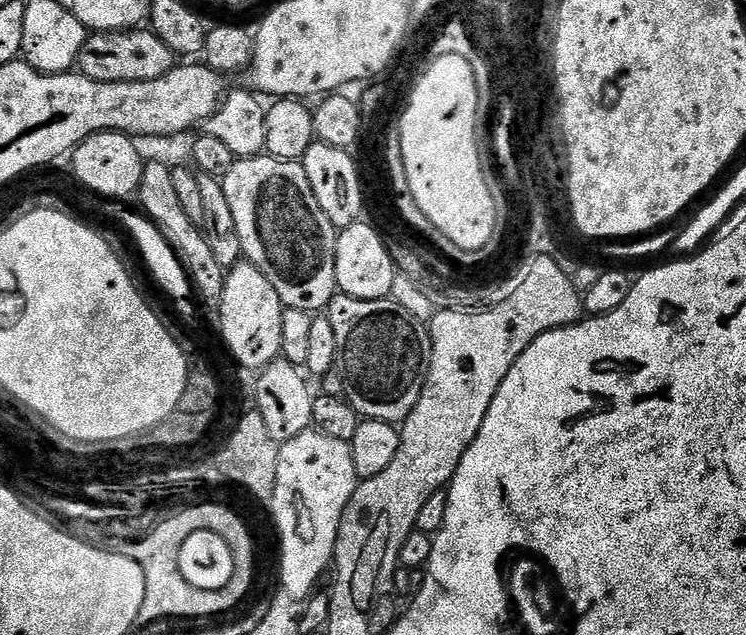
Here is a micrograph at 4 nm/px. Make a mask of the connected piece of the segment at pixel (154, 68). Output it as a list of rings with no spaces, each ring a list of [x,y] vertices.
[[[125,30],[122,32],[96,32],[89,35],[84,43],[84,51],[81,52],[78,61],[83,75],[89,76],[94,82],[110,82],[111,84],[129,84],[130,82],[150,82],[156,78],[162,78],[177,63],[178,56],[158,38],[151,30]]]

